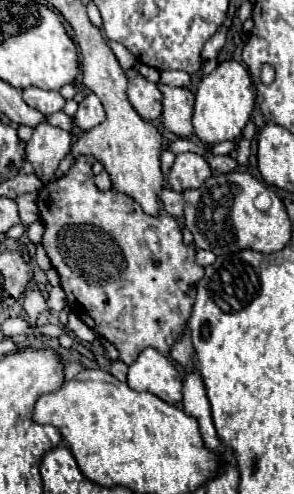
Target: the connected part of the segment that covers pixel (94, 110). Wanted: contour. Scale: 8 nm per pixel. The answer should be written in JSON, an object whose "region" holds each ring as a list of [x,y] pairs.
{"region":[[[95,94],[85,96],[85,100],[79,104],[75,118],[77,118],[77,126],[81,130],[91,130],[97,124],[101,124],[105,120],[105,110],[103,110],[101,100]]]}

